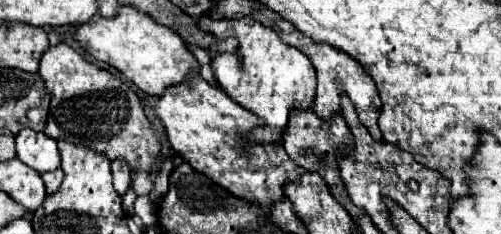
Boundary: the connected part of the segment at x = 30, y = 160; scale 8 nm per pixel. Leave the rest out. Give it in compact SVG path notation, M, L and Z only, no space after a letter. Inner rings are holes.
M25 128L17 134L17 158L39 174L57 170L61 166L57 142L43 132Z

